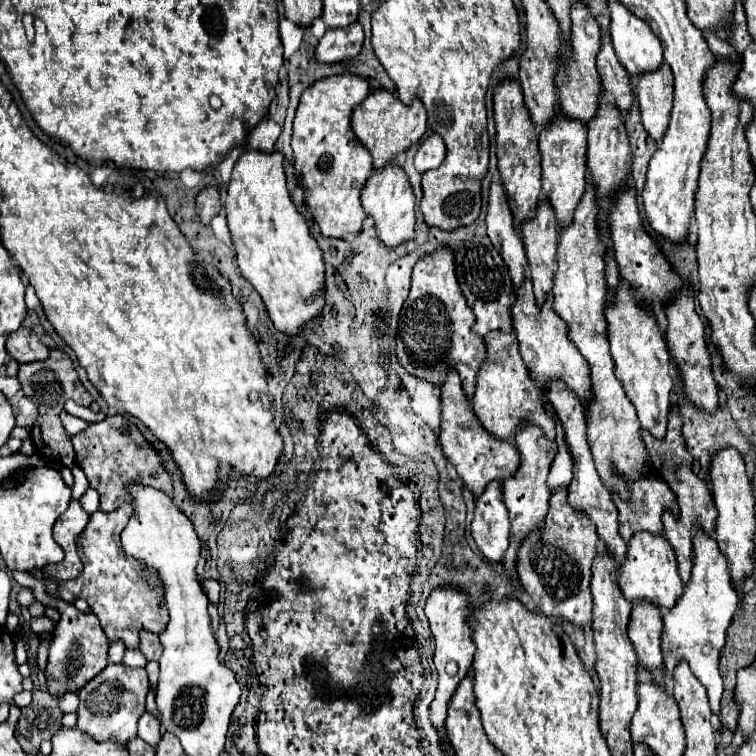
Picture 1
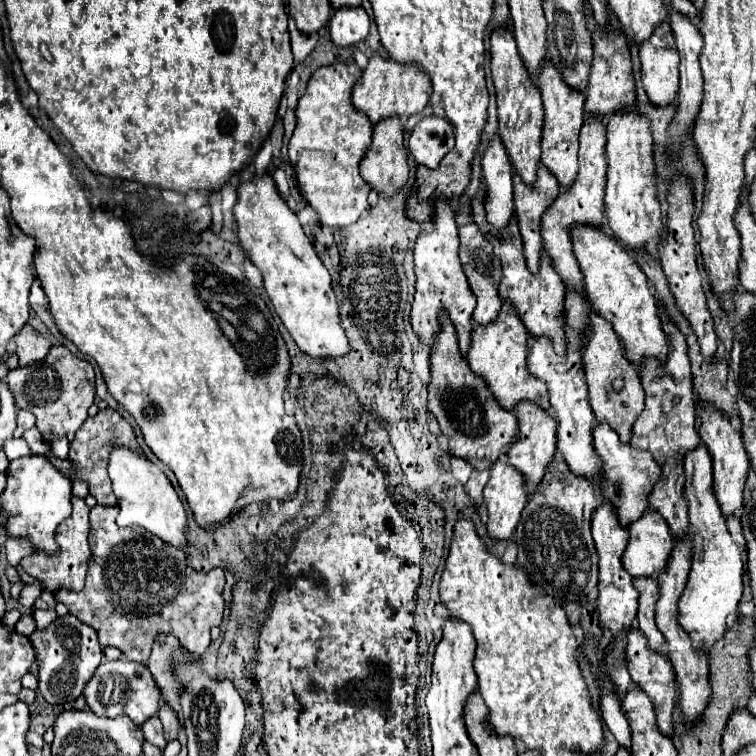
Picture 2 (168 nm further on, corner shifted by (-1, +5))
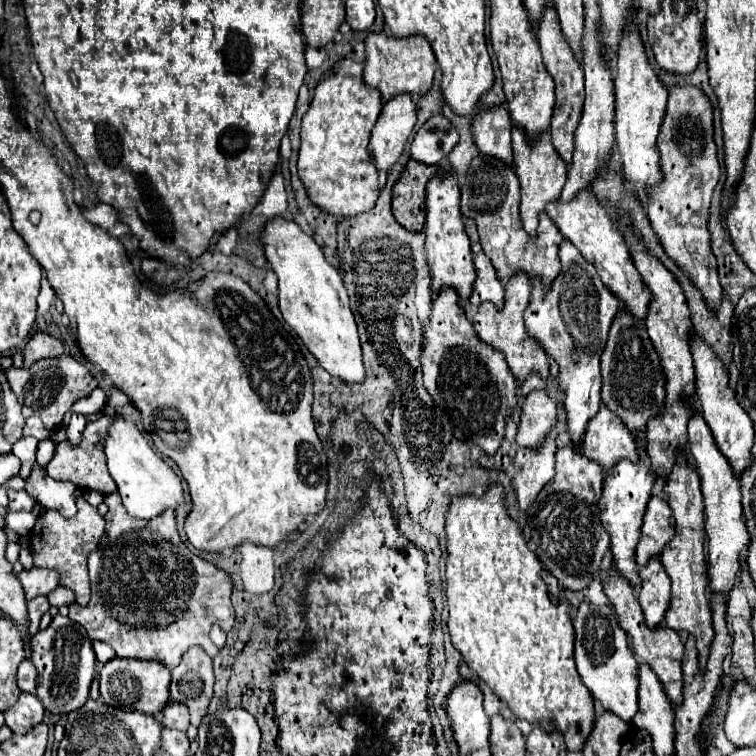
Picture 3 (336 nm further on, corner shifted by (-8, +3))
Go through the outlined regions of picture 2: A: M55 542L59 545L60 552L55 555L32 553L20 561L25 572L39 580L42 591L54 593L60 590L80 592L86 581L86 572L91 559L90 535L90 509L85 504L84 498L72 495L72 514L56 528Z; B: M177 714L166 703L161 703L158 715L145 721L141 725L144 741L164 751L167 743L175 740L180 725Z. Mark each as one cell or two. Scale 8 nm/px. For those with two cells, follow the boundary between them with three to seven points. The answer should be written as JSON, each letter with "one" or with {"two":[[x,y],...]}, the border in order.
{"A":"one","B":{"two":[[158,715],[158,720],[163,729],[163,737],[167,742]]}}

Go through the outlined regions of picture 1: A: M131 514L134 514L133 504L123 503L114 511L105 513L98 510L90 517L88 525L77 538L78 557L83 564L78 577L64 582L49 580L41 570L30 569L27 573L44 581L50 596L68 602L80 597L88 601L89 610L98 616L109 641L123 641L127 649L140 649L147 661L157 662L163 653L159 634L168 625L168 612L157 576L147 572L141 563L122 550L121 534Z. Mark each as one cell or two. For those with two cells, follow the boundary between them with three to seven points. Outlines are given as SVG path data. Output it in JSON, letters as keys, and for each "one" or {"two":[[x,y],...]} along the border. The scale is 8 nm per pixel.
{"A":{"two":[[158,634],[143,628],[138,633],[139,648]]}}

